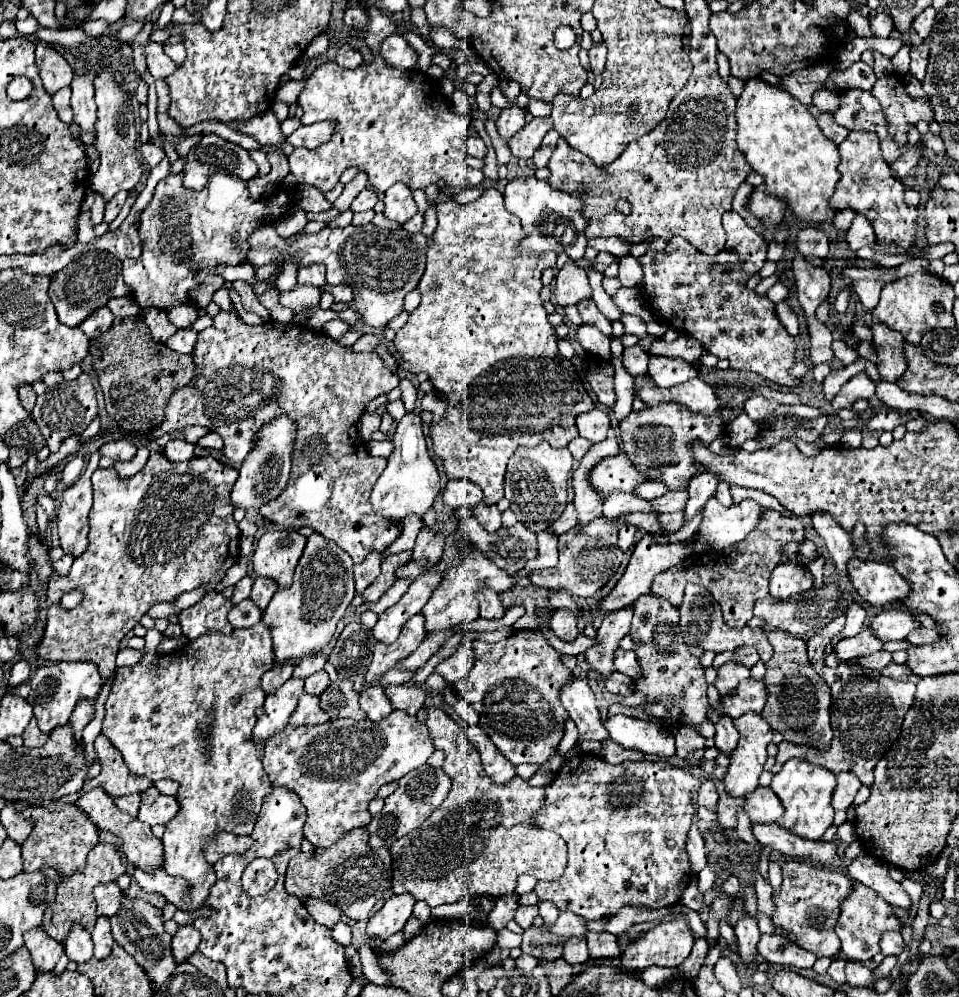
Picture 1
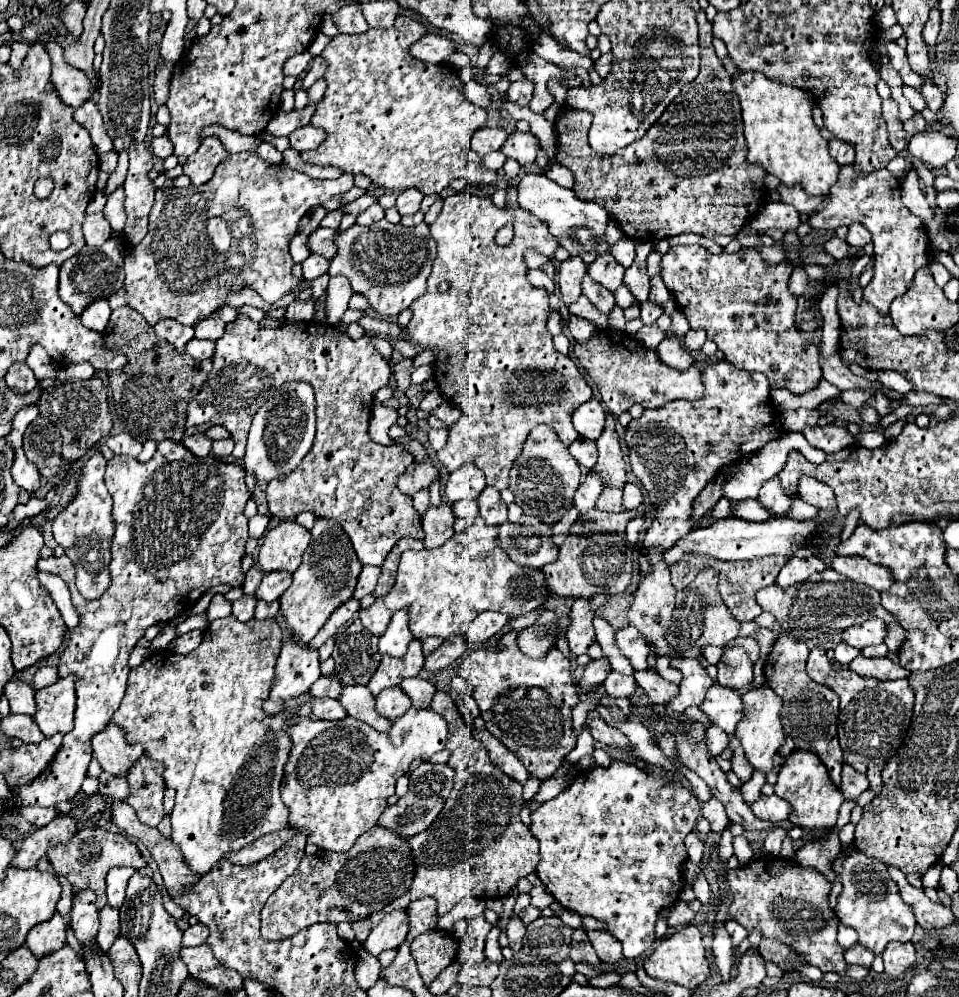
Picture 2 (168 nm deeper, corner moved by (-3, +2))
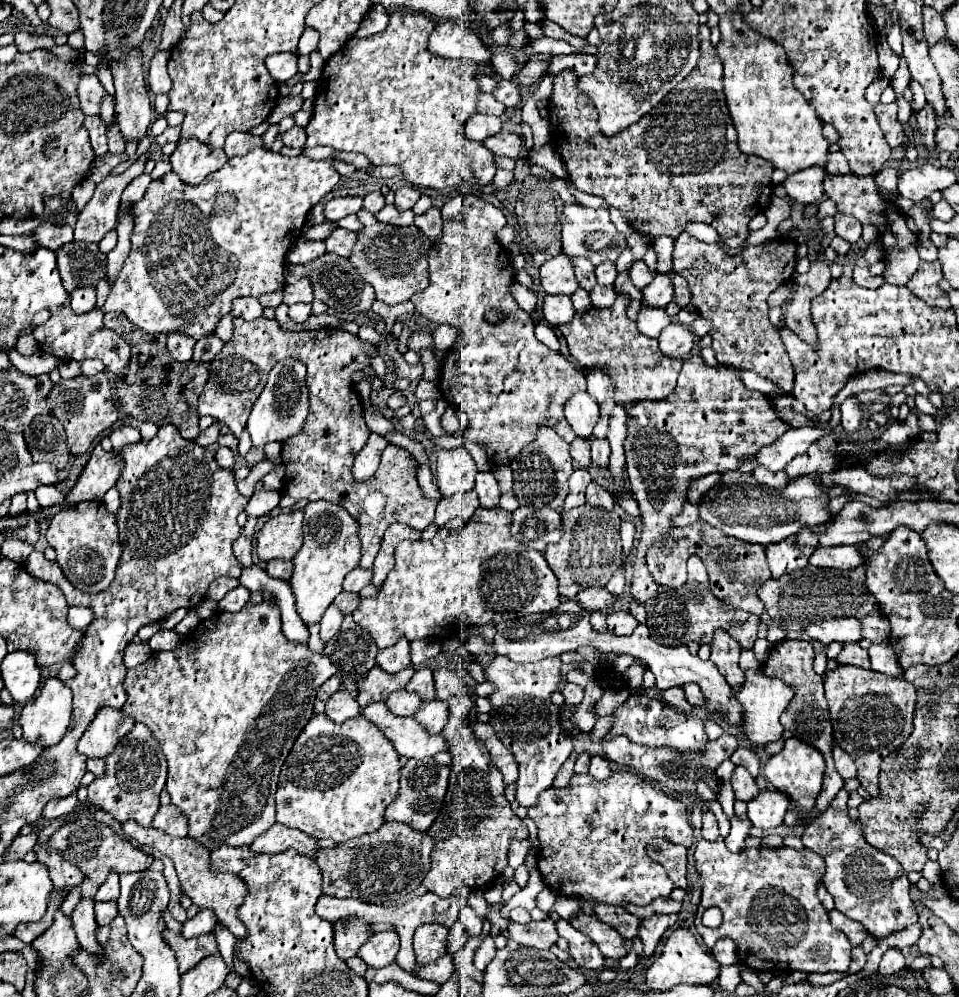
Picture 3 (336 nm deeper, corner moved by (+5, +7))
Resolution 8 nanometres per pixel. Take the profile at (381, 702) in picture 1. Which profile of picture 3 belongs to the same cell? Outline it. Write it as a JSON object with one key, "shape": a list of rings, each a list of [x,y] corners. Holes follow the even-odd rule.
{"shape":[[[398,691],[390,695],[390,701],[386,701],[386,707],[392,709],[394,715],[400,717],[412,717],[418,707],[422,703],[422,697],[418,693],[410,693],[410,691]]]}

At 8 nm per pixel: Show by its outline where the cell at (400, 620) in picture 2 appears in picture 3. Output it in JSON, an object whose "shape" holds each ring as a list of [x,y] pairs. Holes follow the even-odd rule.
{"shape":[[[398,641],[398,645],[392,645],[390,649],[382,649],[376,657],[376,663],[386,671],[386,673],[398,673],[406,667],[410,667],[410,643],[408,641]]]}

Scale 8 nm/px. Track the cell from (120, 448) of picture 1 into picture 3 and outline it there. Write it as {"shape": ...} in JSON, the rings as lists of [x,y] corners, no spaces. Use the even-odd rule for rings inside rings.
{"shape":[[[118,427],[118,429],[112,429],[110,433],[110,439],[112,439],[112,447],[114,449],[122,449],[124,445],[132,445],[132,443],[138,443],[142,439],[140,431],[136,427]]]}

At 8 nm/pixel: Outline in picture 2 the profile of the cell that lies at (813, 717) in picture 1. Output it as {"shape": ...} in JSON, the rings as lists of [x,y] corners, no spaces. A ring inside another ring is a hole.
{"shape":[[[780,634],[770,656],[764,664],[766,684],[782,698],[782,726],[784,734],[796,742],[798,750],[814,752],[830,772],[830,778],[836,786],[840,786],[840,770],[842,770],[842,750],[836,736],[836,720],[838,720],[838,694],[828,686],[814,682],[806,674],[806,658],[808,658],[808,644],[788,638]]]}

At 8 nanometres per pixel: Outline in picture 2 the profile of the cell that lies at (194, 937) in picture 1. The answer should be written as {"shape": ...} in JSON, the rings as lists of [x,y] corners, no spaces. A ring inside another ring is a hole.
{"shape":[[[196,924],[196,926],[190,926],[188,930],[184,930],[184,938],[182,938],[182,946],[188,948],[188,946],[198,946],[198,944],[204,944],[208,938],[208,930],[204,924]]]}

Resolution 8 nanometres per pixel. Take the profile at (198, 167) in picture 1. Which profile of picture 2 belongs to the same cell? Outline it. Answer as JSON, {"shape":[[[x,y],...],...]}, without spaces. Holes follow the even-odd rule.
{"shape":[[[204,138],[202,146],[190,154],[184,162],[184,174],[192,180],[192,184],[200,186],[206,184],[212,176],[214,170],[220,162],[224,162],[228,158],[228,150],[222,146],[222,142],[218,138]]]}

